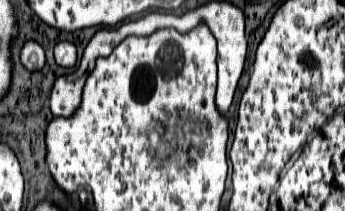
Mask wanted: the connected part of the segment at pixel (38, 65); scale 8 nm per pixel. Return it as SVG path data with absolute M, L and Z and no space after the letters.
M27 40L21 46L19 58L21 58L21 64L27 70L41 70L45 66L45 52L43 52L43 48L35 40Z

